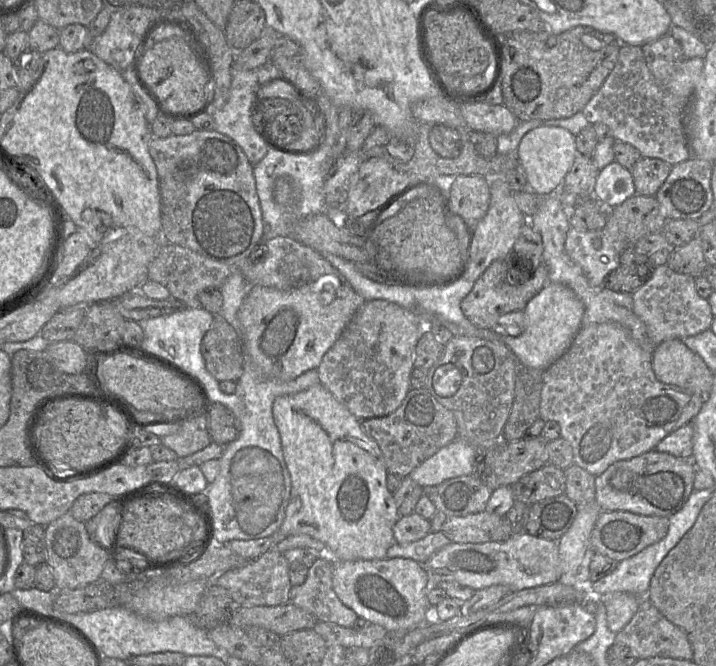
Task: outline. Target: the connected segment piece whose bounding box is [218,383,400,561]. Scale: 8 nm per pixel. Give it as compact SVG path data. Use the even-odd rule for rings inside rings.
M321 383L293 395L278 396L273 402L272 412L291 477L290 501L284 521L279 530L269 537L231 540L218 545L228 546L245 559L254 560L289 535L307 534L325 545L327 557L333 561L387 558L387 550L396 543L393 526L400 514L393 494L387 489L388 471L382 451L376 441L364 432L361 421Z

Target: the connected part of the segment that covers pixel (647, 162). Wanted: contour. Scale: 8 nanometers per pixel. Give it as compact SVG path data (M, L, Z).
M640 157L631 169L636 194L655 196L671 168L670 164L661 159Z

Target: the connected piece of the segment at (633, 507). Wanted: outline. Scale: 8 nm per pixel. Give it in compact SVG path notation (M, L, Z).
M655 449L611 464L595 477L595 499L602 511L628 511L669 518L682 509L694 490L696 466L691 459L677 458Z

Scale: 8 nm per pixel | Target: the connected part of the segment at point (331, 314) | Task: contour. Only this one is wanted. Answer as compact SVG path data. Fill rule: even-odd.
M333 275L321 276L318 280L289 290L280 290L264 286L251 286L238 312L238 318L243 329L243 345L247 356L259 367L262 375L271 380L291 381L303 373L317 369L326 352L335 344L343 331L352 320L357 311L364 305L366 300L359 295L348 282L341 282Z

